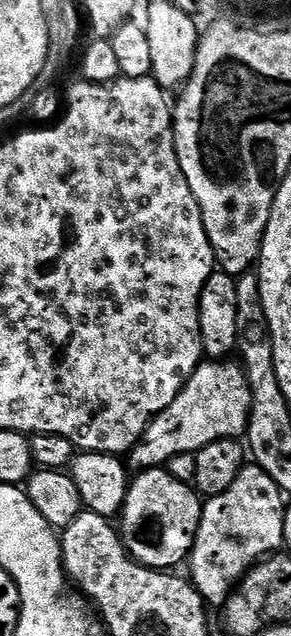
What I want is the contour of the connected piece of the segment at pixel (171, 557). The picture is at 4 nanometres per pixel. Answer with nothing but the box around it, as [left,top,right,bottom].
[117,467,203,570]

